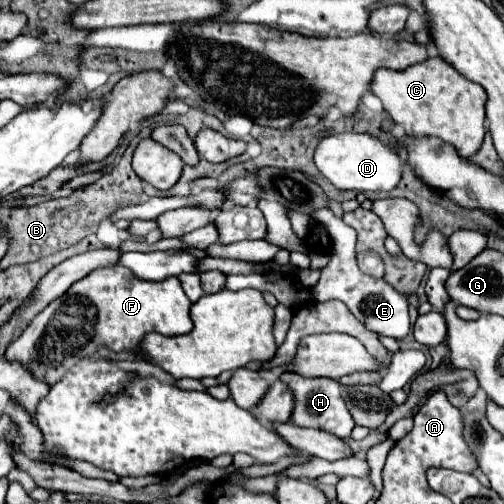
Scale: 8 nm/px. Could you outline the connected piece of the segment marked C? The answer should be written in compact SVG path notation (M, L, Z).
M440 56L412 64L404 70L378 70L372 80L372 92L382 100L390 118L404 124L408 136L436 136L452 144L462 158L470 158L480 150L486 134L486 92L480 84L466 80Z

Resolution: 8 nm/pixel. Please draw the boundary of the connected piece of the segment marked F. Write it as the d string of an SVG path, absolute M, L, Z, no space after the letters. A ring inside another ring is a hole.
M108 266L108 268L96 268L82 280L74 282L60 298L52 300L28 326L26 330L6 348L6 358L10 362L20 362L30 370L30 374L36 380L46 380L48 386L54 386L74 364L78 364L84 358L100 360L98 348L108 348L112 352L138 352L140 342L146 334L158 332L162 336L178 336L188 334L192 330L192 318L190 318L190 298L182 292L178 278L166 278L162 282L146 282L138 280L130 274L130 270L120 266Z

